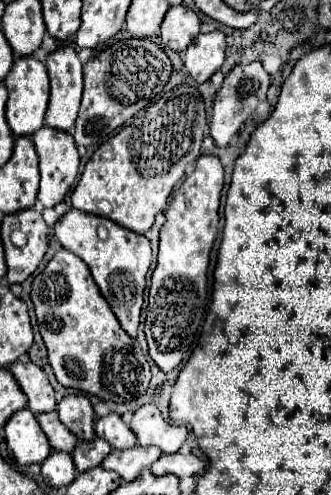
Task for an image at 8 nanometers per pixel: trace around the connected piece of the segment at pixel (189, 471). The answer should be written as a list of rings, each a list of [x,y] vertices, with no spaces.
[[[175,452],[169,456],[161,456],[151,466],[151,474],[155,474],[155,476],[175,474],[179,478],[199,476],[199,474],[203,474],[203,470],[205,470],[205,462],[191,452]]]

